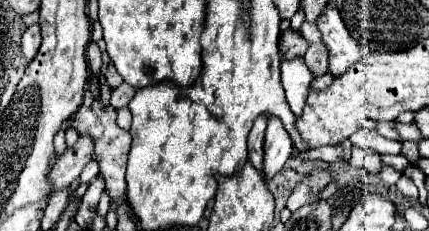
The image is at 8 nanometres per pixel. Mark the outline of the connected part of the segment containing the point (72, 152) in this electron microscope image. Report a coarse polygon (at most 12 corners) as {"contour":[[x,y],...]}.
{"contour":[[80,137],[48,175],[52,191],[80,177],[94,155],[94,139]]}

